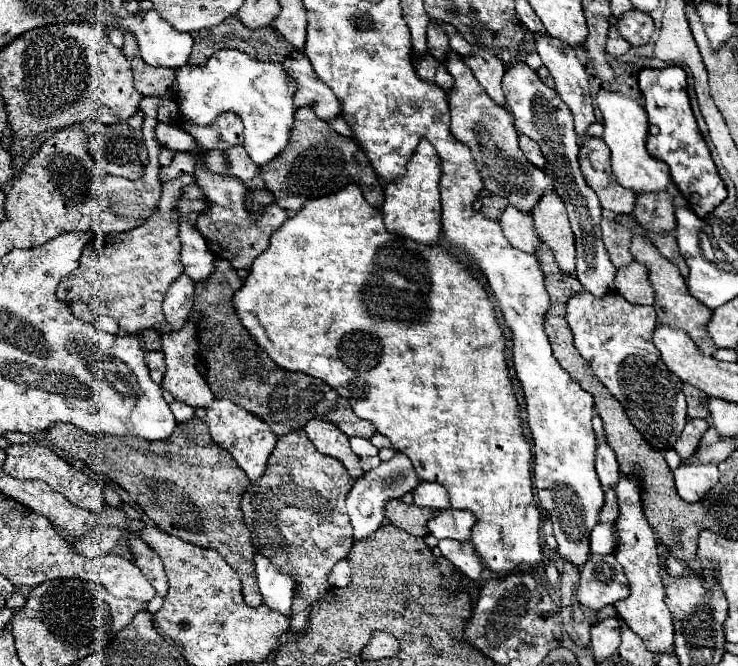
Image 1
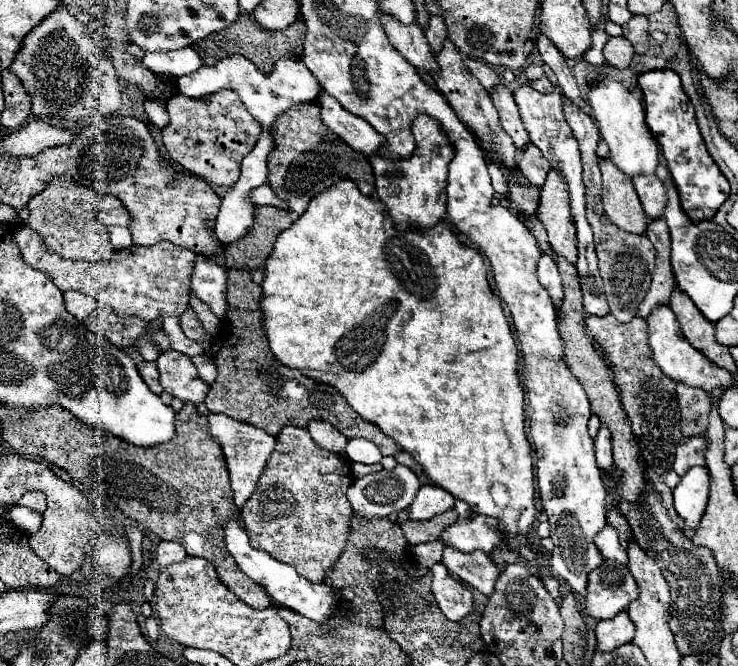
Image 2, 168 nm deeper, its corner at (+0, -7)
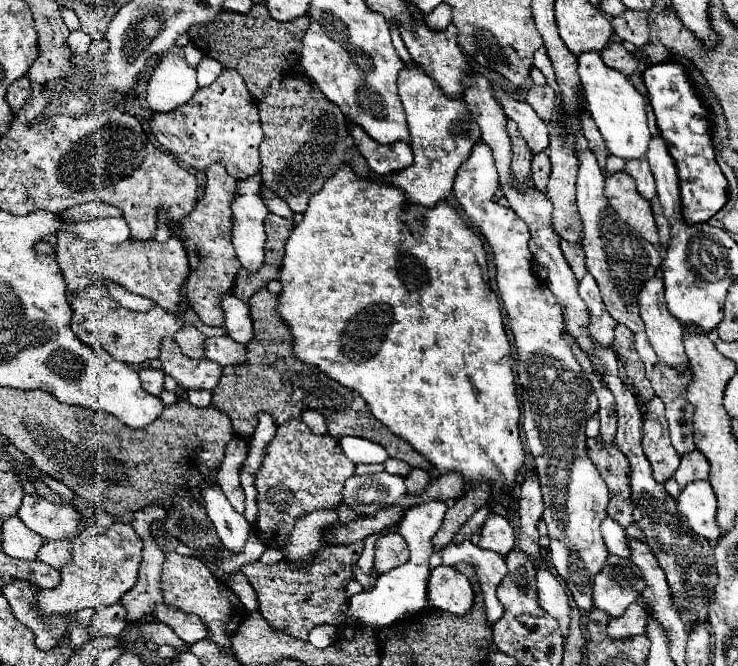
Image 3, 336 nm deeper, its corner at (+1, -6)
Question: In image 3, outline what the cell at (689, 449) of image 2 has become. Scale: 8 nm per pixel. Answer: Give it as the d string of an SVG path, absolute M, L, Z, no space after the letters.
M692 451L690 455L682 457L682 463L678 471L674 473L674 479L680 487L686 487L694 481L708 481L710 475L710 463L700 451Z

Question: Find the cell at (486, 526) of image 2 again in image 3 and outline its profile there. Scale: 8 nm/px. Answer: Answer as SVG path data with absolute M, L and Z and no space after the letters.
M492 513L480 527L480 547L506 555L514 547L514 529L508 519Z

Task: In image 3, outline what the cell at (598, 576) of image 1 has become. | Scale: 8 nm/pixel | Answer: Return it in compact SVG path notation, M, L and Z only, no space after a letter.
M610 555L594 579L594 607L620 617L630 603L640 599L644 587L642 571L630 559Z

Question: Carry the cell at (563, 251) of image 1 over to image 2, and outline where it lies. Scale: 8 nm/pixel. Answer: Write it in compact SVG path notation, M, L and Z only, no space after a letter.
M549 170L547 180L541 186L541 198L535 216L545 226L553 252L567 258L567 262L575 264L577 240L575 240L575 226L571 224L569 216L567 184L555 170Z

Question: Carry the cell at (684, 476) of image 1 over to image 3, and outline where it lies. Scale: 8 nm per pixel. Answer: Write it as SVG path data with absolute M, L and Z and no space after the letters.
M690 483L682 489L676 499L678 509L686 515L688 525L708 541L716 541L720 537L720 527L716 521L716 495L710 483Z

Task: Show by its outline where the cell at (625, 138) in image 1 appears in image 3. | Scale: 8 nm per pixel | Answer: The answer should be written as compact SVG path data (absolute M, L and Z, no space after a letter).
M582 53L578 55L578 77L586 97L586 109L596 121L606 147L612 155L622 157L626 161L640 159L646 155L646 147L650 141L650 131L646 123L646 101L634 89L626 75L606 67L600 59L600 53Z

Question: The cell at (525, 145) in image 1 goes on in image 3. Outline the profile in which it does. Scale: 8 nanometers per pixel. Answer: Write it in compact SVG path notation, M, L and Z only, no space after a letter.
M538 153L532 159L532 181L538 191L546 193L546 183L550 177L550 159L546 153Z

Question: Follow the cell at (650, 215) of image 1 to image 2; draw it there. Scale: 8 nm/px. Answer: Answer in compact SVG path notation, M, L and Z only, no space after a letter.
M639 176L633 180L647 220L657 220L667 208L667 192L657 176Z

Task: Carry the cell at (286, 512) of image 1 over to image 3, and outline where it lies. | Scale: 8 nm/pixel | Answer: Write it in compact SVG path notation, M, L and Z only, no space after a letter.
M302 419L282 423L264 451L262 467L254 475L258 491L256 533L270 547L284 547L286 533L280 527L292 527L300 515L312 513L314 509L338 507L342 503L342 487L352 475L354 463L342 455L338 439L332 435L314 435Z

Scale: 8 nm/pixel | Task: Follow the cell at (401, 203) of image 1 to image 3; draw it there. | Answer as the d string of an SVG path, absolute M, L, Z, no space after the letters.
M406 65L398 73L398 93L408 115L414 165L394 173L390 179L392 185L404 189L410 201L434 207L434 203L438 203L452 191L454 177L460 165L470 157L472 147L480 141L480 127L464 99L452 99L450 95L446 95L420 65Z

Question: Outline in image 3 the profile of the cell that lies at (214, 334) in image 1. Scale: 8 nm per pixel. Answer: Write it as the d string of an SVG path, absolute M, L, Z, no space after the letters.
M268 289L258 291L250 301L250 315L254 319L254 339L246 345L248 363L226 367L218 387L212 391L212 405L232 419L234 431L242 437L254 433L258 425L258 411L274 415L276 423L300 419L306 409L314 409L326 417L328 433L336 439L344 435L356 435L382 445L390 457L406 461L410 467L432 471L432 465L414 449L408 441L394 435L384 423L380 423L366 401L352 389L330 379L312 365L294 357L292 333L278 313L278 297Z

